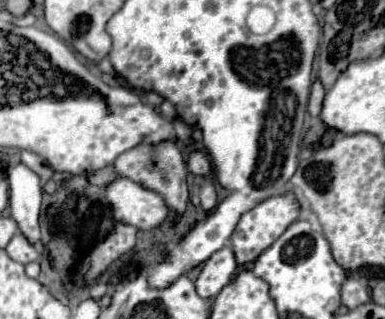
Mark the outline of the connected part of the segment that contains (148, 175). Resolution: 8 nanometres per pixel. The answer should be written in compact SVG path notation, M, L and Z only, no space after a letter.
M167 139L165 143L141 143L137 147L133 147L127 153L121 153L115 159L115 175L117 177L127 177L133 179L135 183L139 183L141 187L155 191L163 197L165 205L169 211L175 211L175 221L183 219L187 205L189 205L189 189L187 189L187 169L185 169L185 161L183 155L177 147L175 141Z

